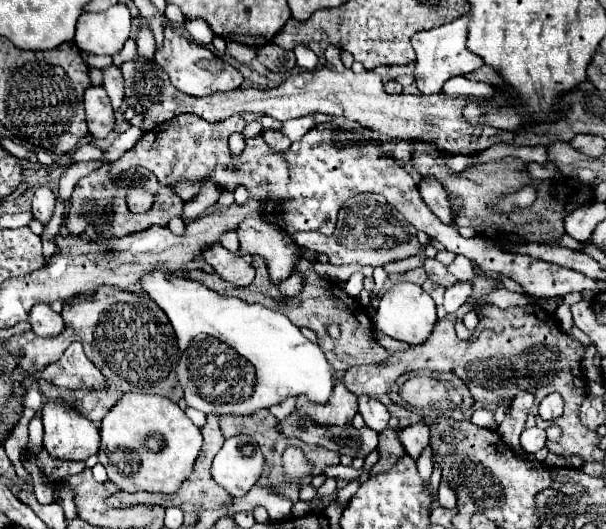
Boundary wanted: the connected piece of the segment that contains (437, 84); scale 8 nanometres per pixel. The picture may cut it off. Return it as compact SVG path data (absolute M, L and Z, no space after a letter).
M461 16L459 20L445 24L441 28L427 30L427 32L415 32L411 36L411 44L417 52L413 74L415 74L415 84L421 94L437 94L437 92L441 92L441 86L449 78L469 74L471 70L475 70L483 64L479 60L479 56L475 56L473 52L467 52L465 42L467 42L467 16Z

